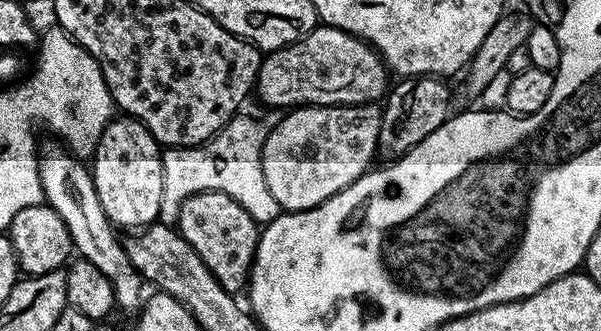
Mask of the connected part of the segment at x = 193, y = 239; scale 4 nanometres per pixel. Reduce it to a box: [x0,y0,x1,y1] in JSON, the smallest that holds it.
[175,192,259,294]

